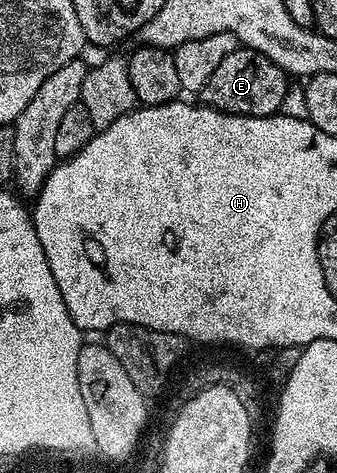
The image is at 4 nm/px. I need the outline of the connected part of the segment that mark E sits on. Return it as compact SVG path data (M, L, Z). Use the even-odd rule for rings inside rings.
M240 45L234 53L230 53L230 57L218 64L218 69L214 69L210 81L206 81L206 85L202 85L198 92L198 99L205 107L213 107L216 111L231 115L266 117L279 112L289 86L289 76L284 74L281 67L271 63L262 53Z

